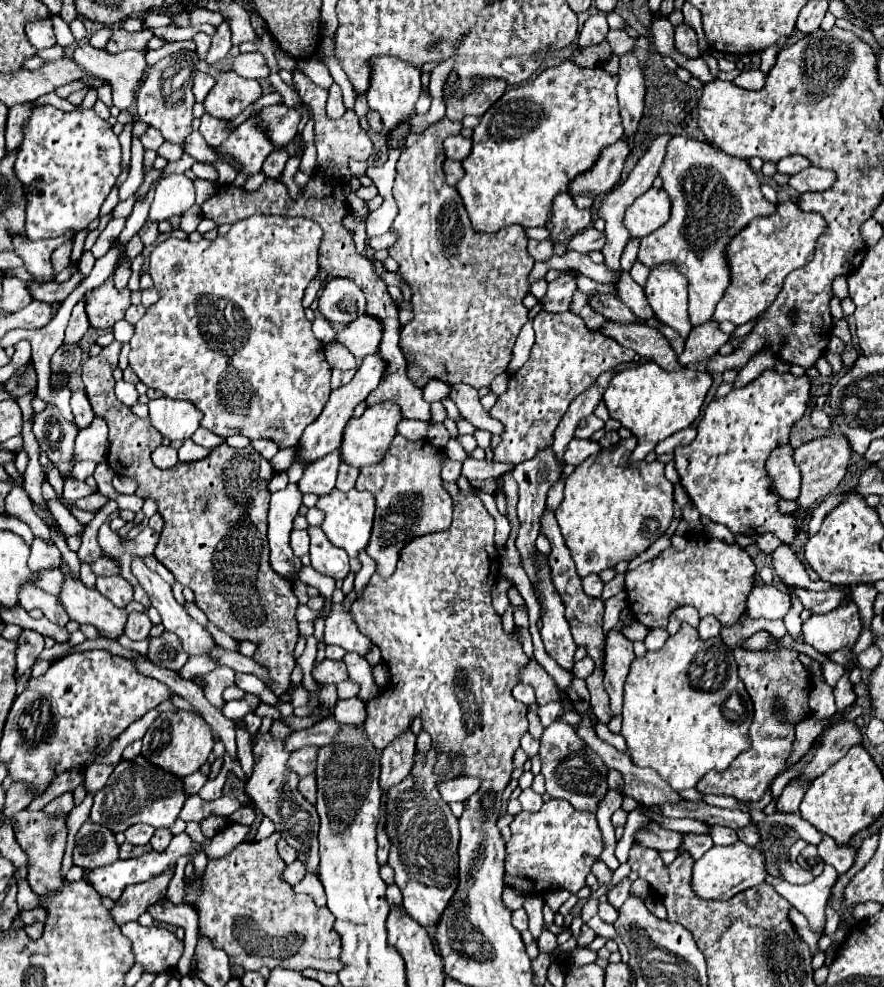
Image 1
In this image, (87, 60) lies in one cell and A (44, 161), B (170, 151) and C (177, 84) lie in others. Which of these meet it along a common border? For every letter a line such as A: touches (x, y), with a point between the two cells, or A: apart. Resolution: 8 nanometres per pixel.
A: apart
B: apart
C: touches (140, 82)

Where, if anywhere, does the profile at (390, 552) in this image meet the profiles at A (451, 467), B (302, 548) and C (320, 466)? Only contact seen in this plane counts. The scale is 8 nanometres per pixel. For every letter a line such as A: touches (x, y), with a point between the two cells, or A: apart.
A: touches (441, 469)
B: apart
C: apart

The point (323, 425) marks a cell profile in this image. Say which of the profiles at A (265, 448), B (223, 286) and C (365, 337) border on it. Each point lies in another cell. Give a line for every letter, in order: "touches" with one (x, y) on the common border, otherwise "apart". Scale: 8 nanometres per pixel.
A: apart
B: touches (316, 417)
C: touches (370, 354)

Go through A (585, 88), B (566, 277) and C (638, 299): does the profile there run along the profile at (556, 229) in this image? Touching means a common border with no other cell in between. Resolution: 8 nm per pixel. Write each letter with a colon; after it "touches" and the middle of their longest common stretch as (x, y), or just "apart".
A: touches (552, 205)
B: apart
C: apart

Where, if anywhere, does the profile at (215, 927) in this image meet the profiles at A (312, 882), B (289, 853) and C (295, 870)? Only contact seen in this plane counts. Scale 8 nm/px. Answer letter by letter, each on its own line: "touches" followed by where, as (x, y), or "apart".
A: touches (308, 895)
B: touches (280, 853)
C: touches (285, 879)

